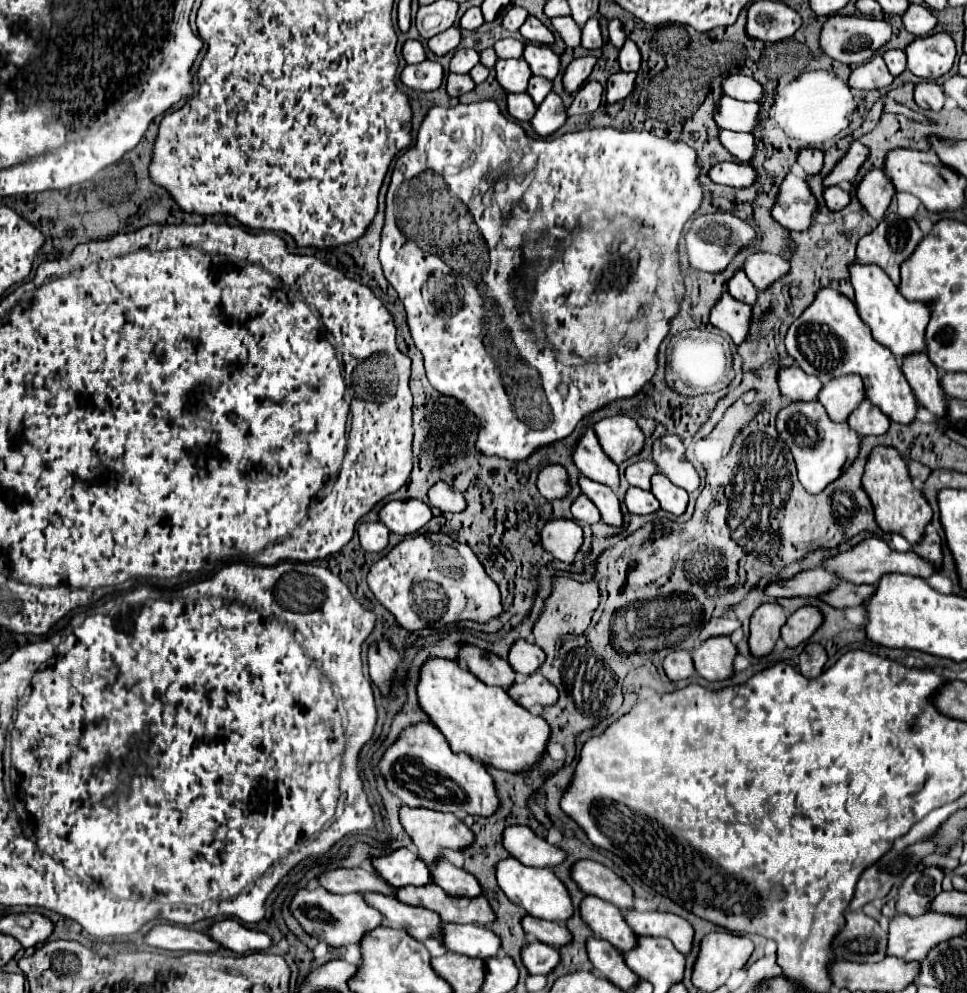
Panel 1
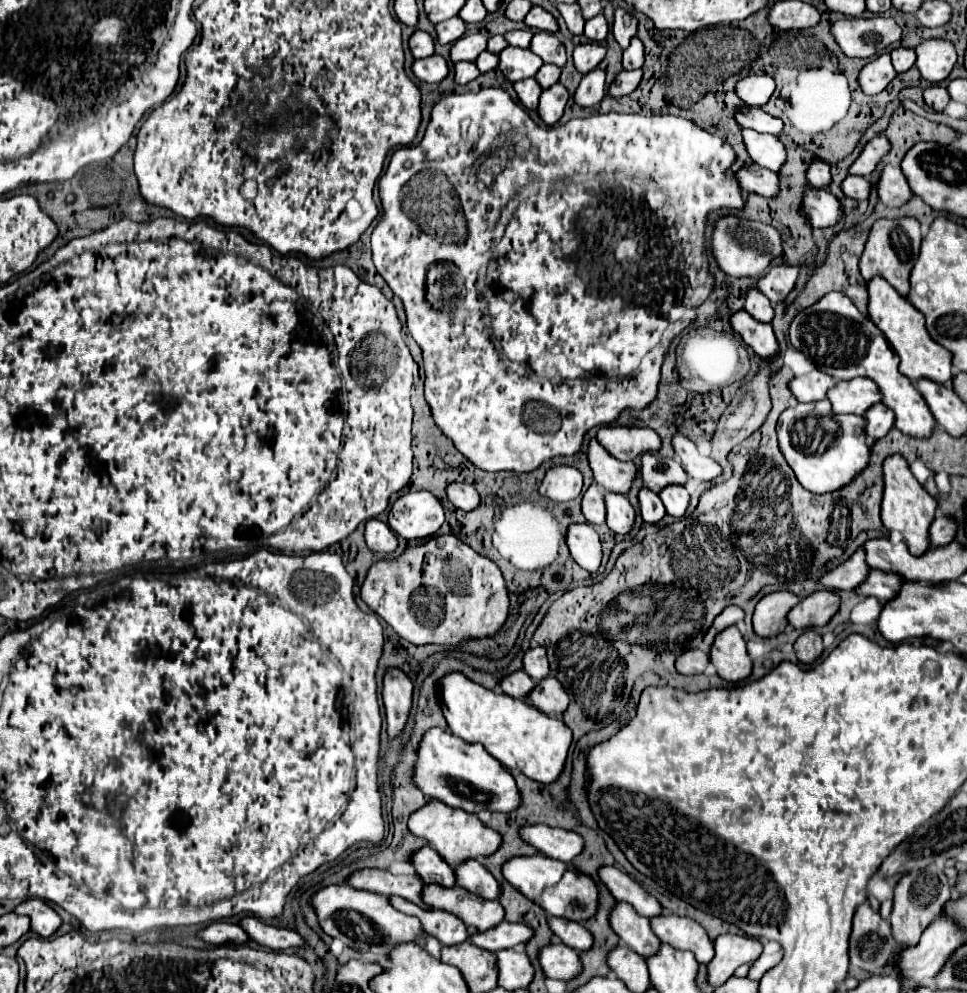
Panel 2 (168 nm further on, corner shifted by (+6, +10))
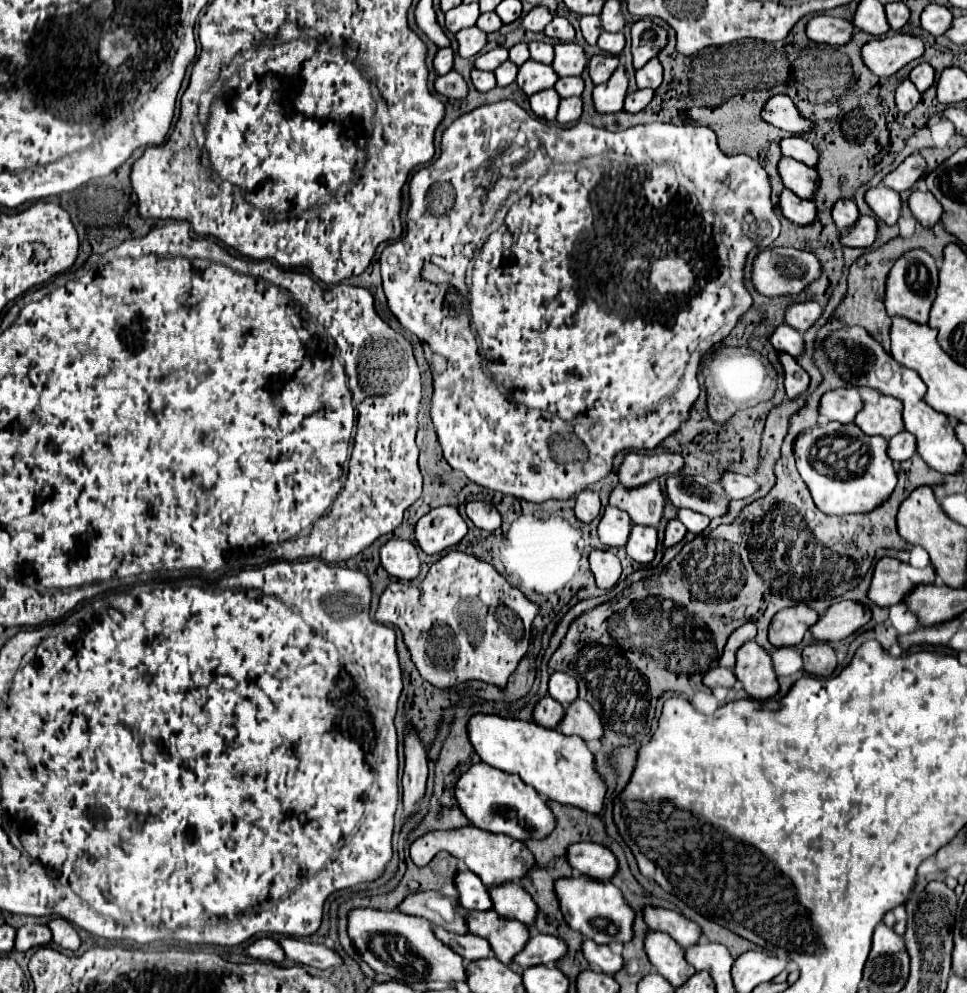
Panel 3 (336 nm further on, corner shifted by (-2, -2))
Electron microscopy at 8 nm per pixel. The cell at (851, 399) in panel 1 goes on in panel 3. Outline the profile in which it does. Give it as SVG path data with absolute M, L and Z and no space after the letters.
M880 396L878 404L866 402L854 422L862 428L864 434L890 440L894 434L900 434L904 430L902 402L894 396Z

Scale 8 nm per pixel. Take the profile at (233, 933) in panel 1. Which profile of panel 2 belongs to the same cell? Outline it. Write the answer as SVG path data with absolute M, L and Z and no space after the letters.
M254 916L242 918L240 926L242 926L242 930L246 930L250 940L254 940L266 948L272 948L272 950L288 950L288 948L304 944L298 932L264 924L262 920L258 920Z

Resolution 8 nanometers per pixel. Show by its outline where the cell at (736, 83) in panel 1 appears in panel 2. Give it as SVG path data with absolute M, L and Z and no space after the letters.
M750 74L736 82L736 94L742 102L764 106L774 92L774 80L766 74Z

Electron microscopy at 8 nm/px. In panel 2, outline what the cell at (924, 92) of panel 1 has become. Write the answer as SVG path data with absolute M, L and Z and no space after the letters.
M934 84L934 86L924 88L924 102L926 102L926 106L930 106L932 110L942 112L944 106L948 104L948 100L950 100L950 96L948 96L948 92L946 92L944 86Z

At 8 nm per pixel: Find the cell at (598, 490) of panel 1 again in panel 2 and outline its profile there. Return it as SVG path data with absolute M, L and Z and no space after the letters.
M604 494L606 502L606 526L612 532L628 534L634 522L634 508L630 506L628 498L624 494Z

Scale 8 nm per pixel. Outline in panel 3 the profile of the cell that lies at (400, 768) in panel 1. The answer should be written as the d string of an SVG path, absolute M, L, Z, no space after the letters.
M474 764L464 772L456 786L456 800L466 818L476 826L492 834L508 834L522 842L542 840L546 834L554 832L554 814L546 802L532 786L524 784L518 776L506 774L490 764Z

